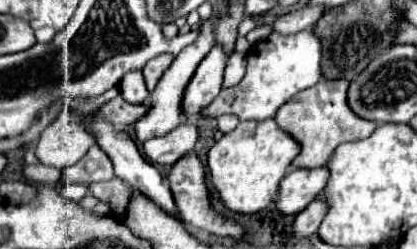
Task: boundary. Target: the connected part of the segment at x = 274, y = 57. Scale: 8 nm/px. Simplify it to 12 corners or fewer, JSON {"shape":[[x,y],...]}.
{"shape":[[313,30],[251,46],[247,72],[201,116],[273,118],[321,80]]}

